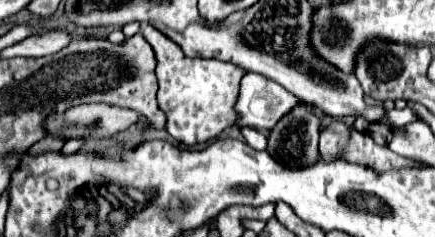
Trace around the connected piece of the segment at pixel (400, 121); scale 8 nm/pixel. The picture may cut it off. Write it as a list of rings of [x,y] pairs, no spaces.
[[[403,108],[403,110],[391,110],[387,112],[387,122],[391,122],[393,126],[405,126],[409,122],[417,122],[419,116],[411,110],[411,108]]]

